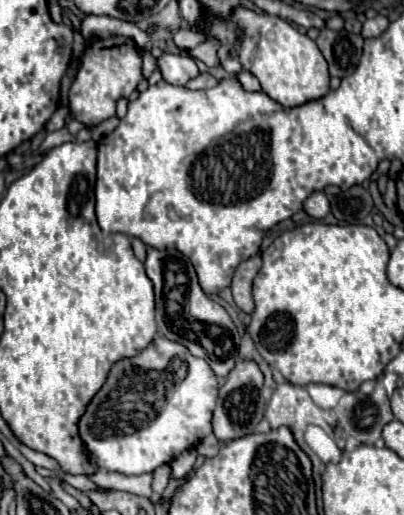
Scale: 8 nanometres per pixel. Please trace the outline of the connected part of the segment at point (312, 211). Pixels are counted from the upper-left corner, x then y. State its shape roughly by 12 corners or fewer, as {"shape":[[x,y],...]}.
{"shape":[[314,192],[304,202],[306,214],[324,218],[330,202],[324,192]]}

